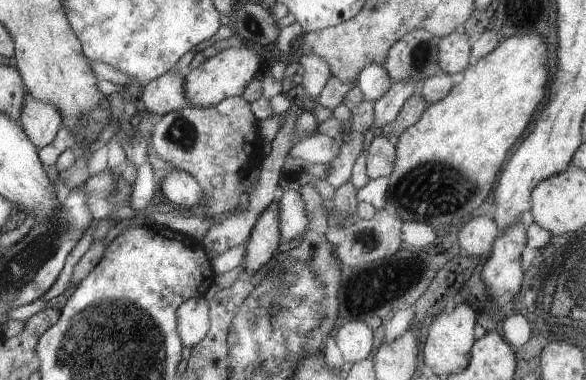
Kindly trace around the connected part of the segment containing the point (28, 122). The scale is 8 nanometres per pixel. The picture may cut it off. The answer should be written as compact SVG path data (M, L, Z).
M26 91L20 121L32 143L42 151L58 139L58 131L64 127L64 113L56 103L40 101Z

